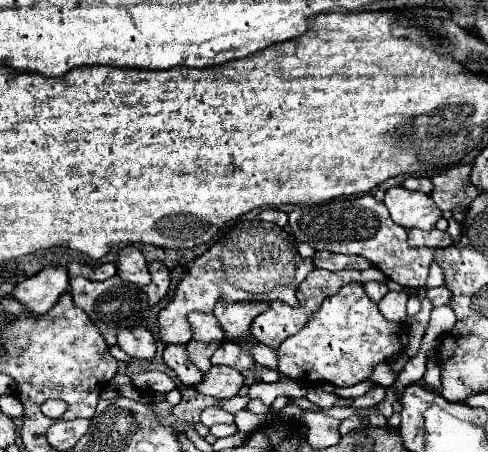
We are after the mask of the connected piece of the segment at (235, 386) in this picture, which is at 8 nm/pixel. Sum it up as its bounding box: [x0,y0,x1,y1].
[195,366,245,400]

